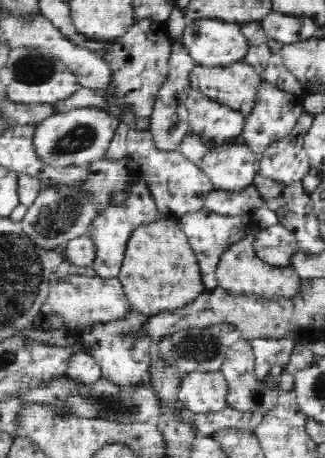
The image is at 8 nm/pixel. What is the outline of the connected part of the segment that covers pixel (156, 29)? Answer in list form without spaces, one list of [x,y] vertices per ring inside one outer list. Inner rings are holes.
[[[143,17],[136,21],[123,37],[116,39],[101,52],[102,58],[110,67],[110,81],[105,87],[81,87],[68,99],[51,104],[52,113],[63,113],[72,109],[93,108],[107,112],[113,118],[121,121],[129,119],[145,119],[153,111],[156,93],[159,85],[167,78],[169,57],[169,32],[166,22]]]

